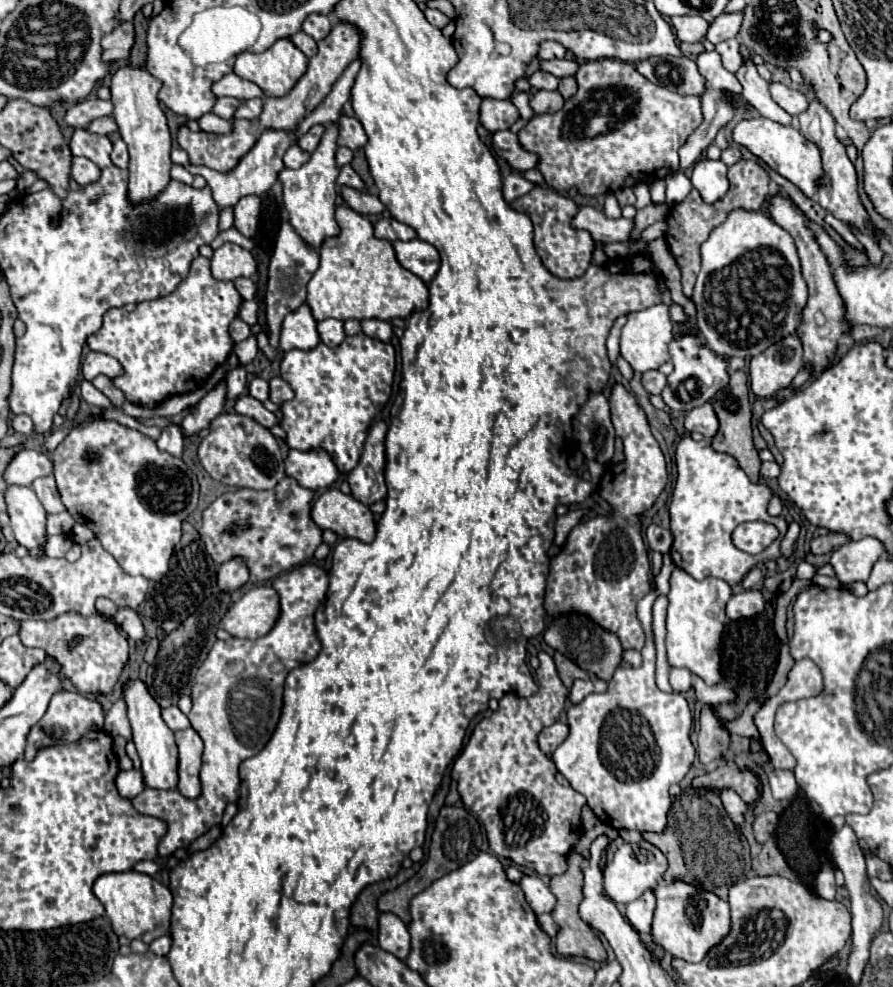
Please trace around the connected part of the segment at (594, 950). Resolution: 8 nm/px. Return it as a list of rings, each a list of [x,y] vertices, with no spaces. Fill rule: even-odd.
[[[570,853],[568,855],[568,869],[566,869],[566,873],[550,879],[550,889],[552,889],[552,893],[558,899],[556,909],[552,911],[552,919],[560,927],[558,935],[556,935],[556,951],[560,955],[566,955],[566,957],[574,955],[574,957],[588,957],[592,961],[606,961],[606,949],[604,949],[600,937],[578,915],[578,905],[584,899],[584,895],[582,895],[582,869],[580,869],[580,863],[582,863],[582,855]]]

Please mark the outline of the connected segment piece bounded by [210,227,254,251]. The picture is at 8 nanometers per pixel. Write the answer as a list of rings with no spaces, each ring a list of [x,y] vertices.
[[[230,227],[228,231],[220,231],[220,235],[210,243],[210,247],[212,247],[212,249],[218,249],[218,247],[222,247],[224,243],[236,243],[236,245],[248,249],[248,251],[252,251],[252,247],[254,247],[254,241],[248,239],[248,237],[244,237],[236,227]]]

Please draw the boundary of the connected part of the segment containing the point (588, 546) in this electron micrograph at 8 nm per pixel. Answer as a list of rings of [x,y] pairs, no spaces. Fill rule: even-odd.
[[[622,383],[612,385],[610,413],[616,437],[624,443],[624,459],[605,470],[598,494],[611,504],[614,515],[582,521],[570,531],[562,553],[552,559],[544,605],[552,617],[566,613],[566,609],[586,613],[598,621],[598,625],[616,633],[624,649],[640,651],[646,637],[636,619],[636,603],[650,591],[650,561],[642,539],[640,515],[654,505],[666,487],[668,471],[664,453],[650,431],[644,409]]]

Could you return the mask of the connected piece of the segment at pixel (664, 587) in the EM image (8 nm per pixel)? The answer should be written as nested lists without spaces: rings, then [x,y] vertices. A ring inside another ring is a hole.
[[[664,555],[664,567],[662,567],[662,571],[658,573],[658,577],[656,577],[656,589],[654,589],[654,591],[668,591],[668,589],[670,589],[668,579],[670,579],[672,569],[674,569],[674,563],[670,561],[670,555]]]

